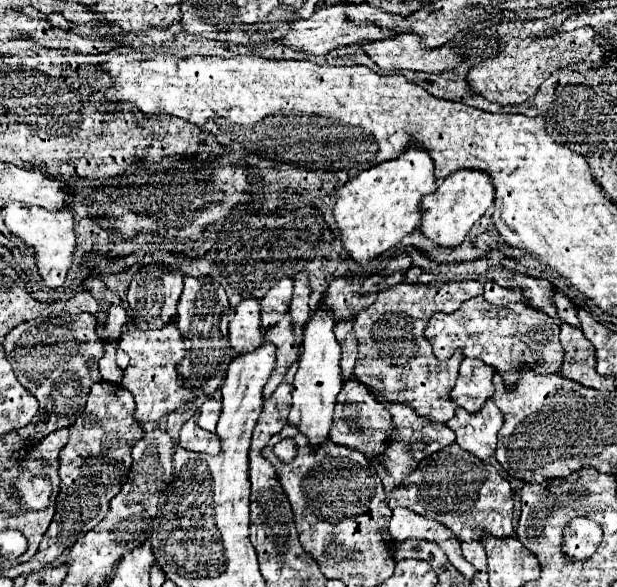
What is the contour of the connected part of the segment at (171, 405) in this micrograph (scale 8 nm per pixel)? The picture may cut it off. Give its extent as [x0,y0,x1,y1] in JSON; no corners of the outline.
[118,323,194,423]

